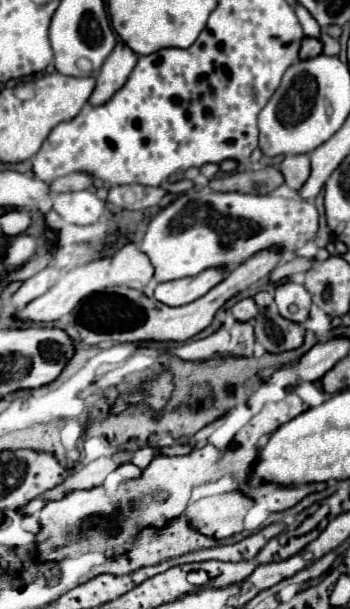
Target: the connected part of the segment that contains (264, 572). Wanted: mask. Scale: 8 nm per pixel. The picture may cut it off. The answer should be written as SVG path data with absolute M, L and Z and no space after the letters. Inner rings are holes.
M296 554L296 556L292 556L288 560L282 560L282 562L270 562L270 564L258 566L252 572L250 582L254 584L254 590L260 592L260 590L266 590L266 588L278 584L284 578L294 576L298 570L302 570L306 566L308 566L308 562L302 558L302 554Z

